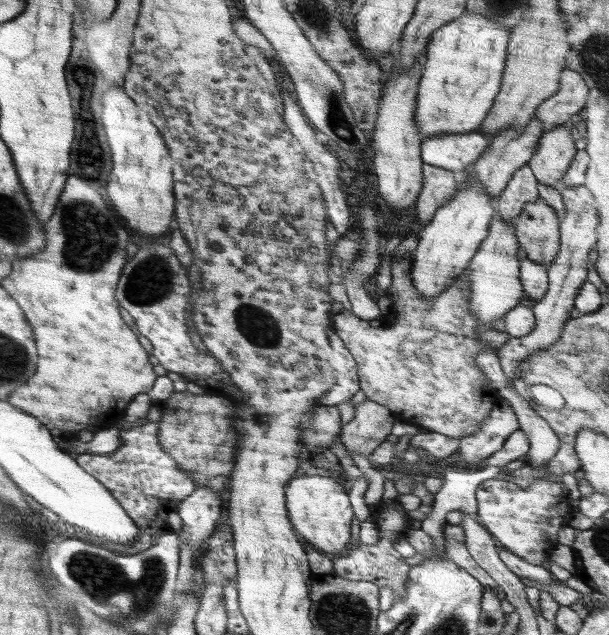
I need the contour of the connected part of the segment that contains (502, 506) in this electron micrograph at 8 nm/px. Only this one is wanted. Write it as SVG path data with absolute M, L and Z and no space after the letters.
M540 478L540 480L536 480L532 484L529 484L525 490L519 487L518 485L514 484L512 481L509 480L485 480L476 491L476 502L477 502L477 517L479 518L480 523L490 532L490 535L496 540L497 544L500 548L505 548L507 551L510 551L513 555L519 556L525 563L534 565L534 566L541 566L544 567L548 563L548 556L550 552L558 545L557 542L557 534L559 534L559 530L566 526L573 514L573 507L569 500L565 497L563 491L563 482L562 480L557 480L557 482L553 482L553 480L546 480L546 478Z

